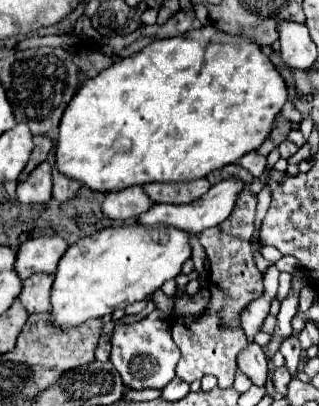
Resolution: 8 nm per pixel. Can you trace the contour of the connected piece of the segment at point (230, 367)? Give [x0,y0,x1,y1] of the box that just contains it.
[172,165,264,389]

